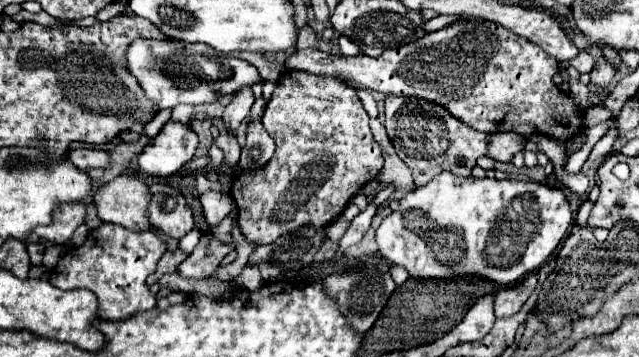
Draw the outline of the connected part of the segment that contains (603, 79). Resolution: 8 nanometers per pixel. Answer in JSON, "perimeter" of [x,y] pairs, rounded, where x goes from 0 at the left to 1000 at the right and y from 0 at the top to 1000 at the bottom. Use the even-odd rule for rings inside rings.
{"perimeter":[[[939,162],[933,179],[930,179],[930,196],[923,202],[923,218],[926,218],[926,235],[933,235],[936,246],[951,246],[951,235],[958,230],[958,213],[964,213],[964,190],[948,168],[948,162]]]}

